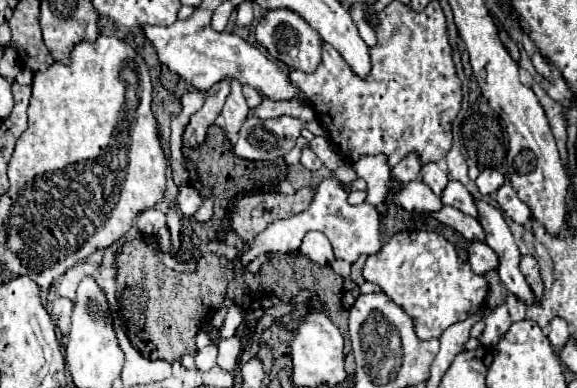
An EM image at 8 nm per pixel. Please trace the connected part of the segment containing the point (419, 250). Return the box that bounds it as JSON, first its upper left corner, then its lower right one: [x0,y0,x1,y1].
[363,232,487,340]

